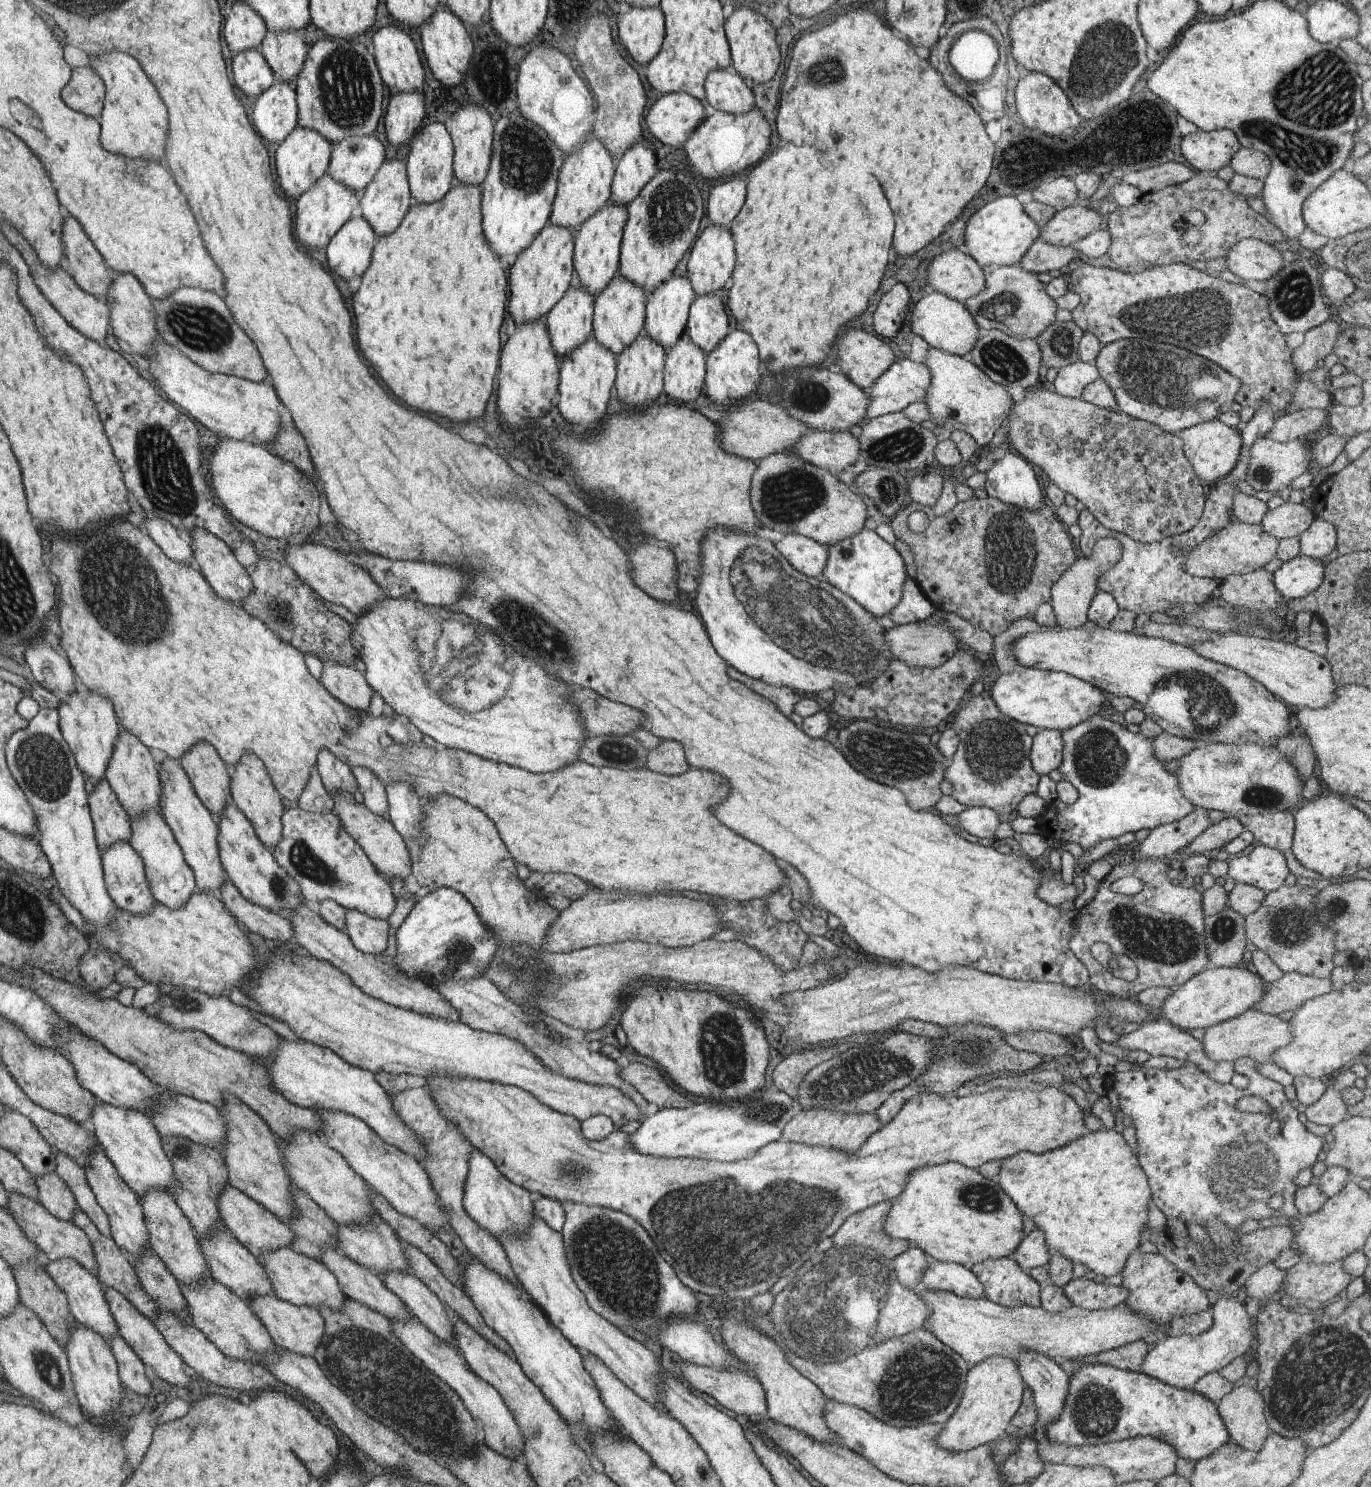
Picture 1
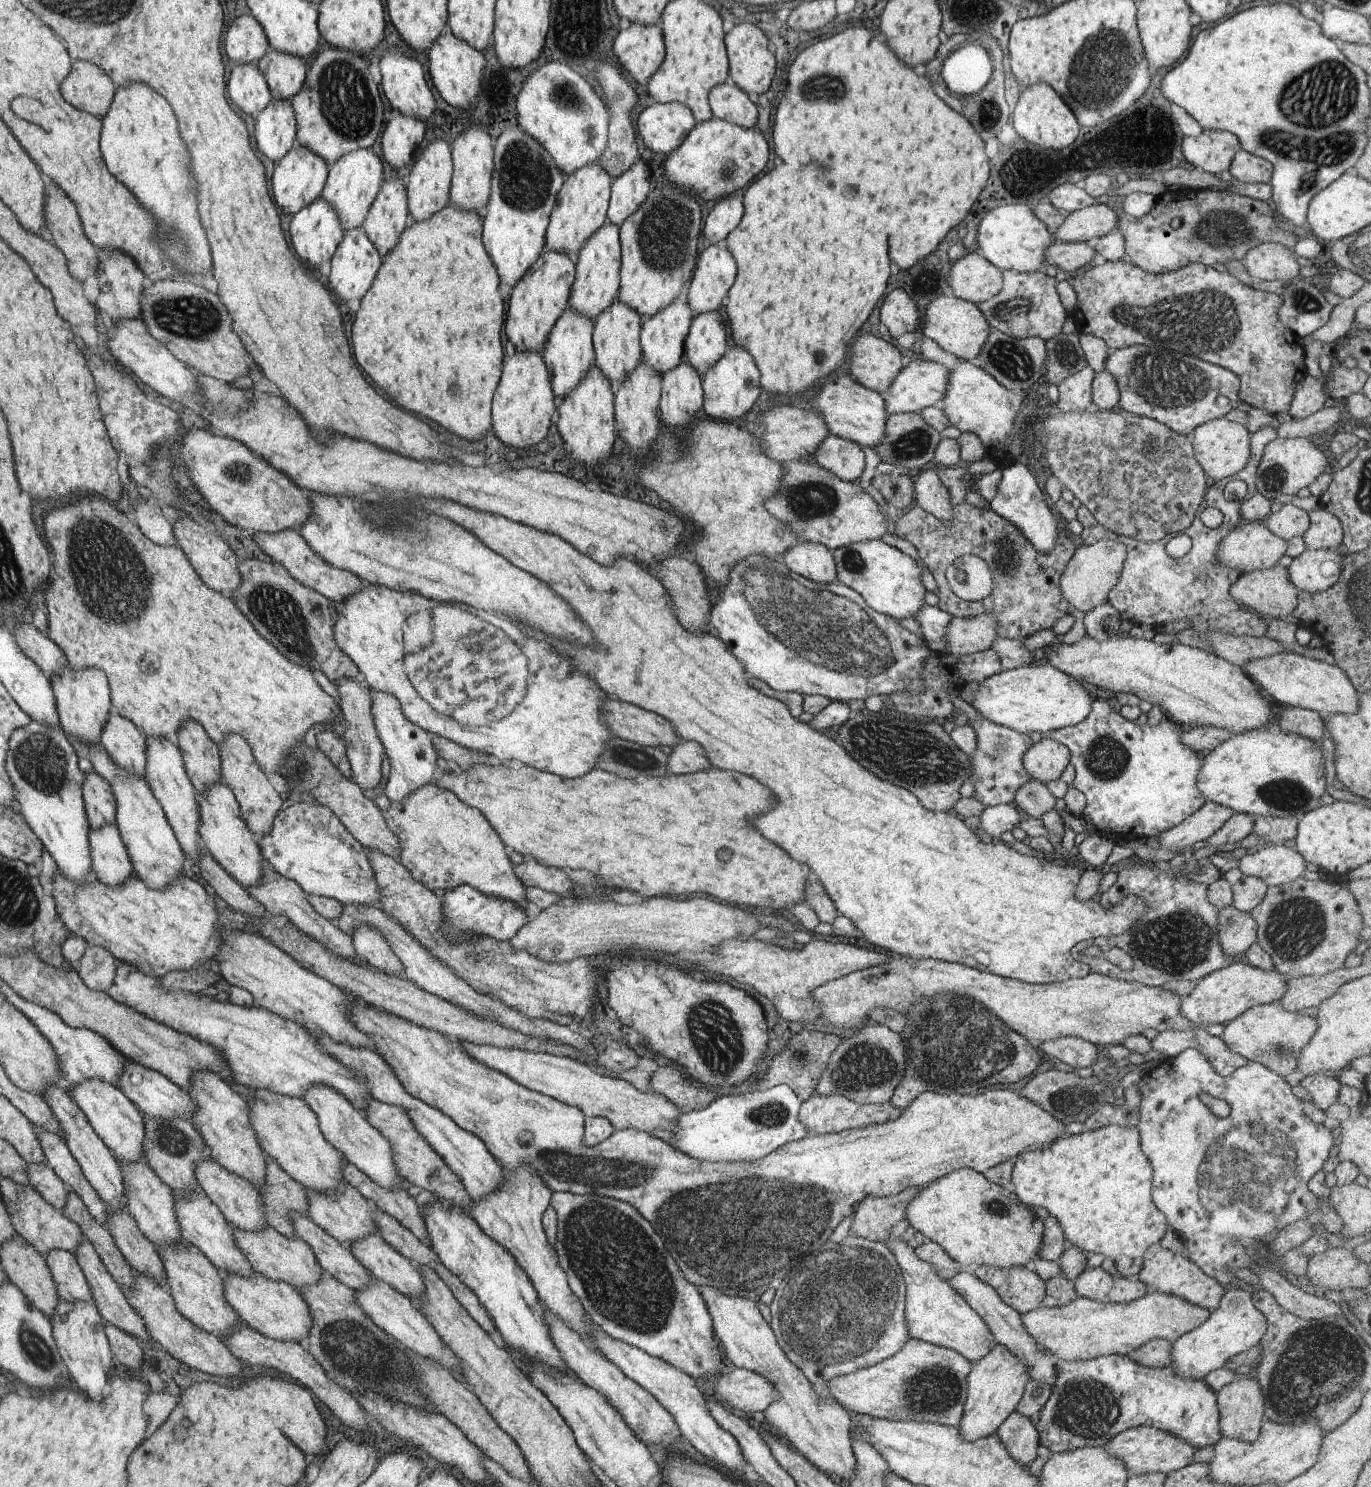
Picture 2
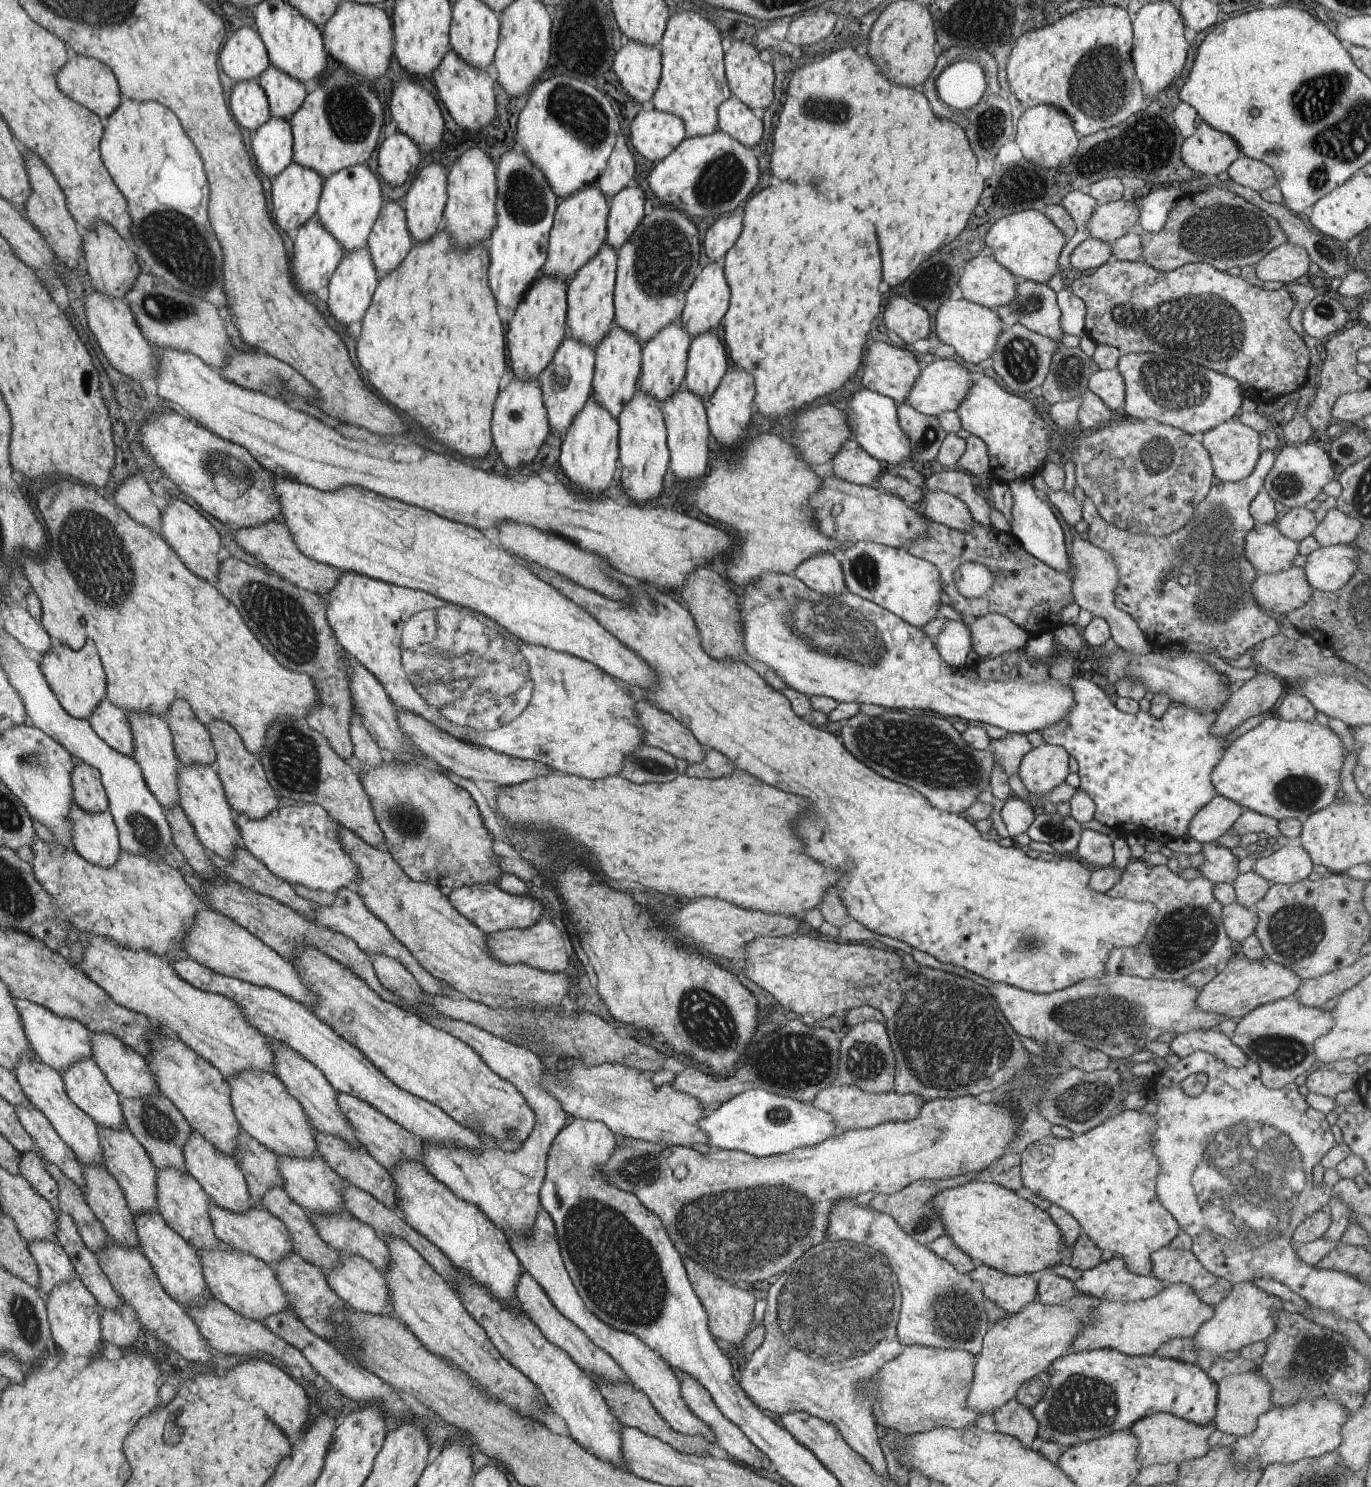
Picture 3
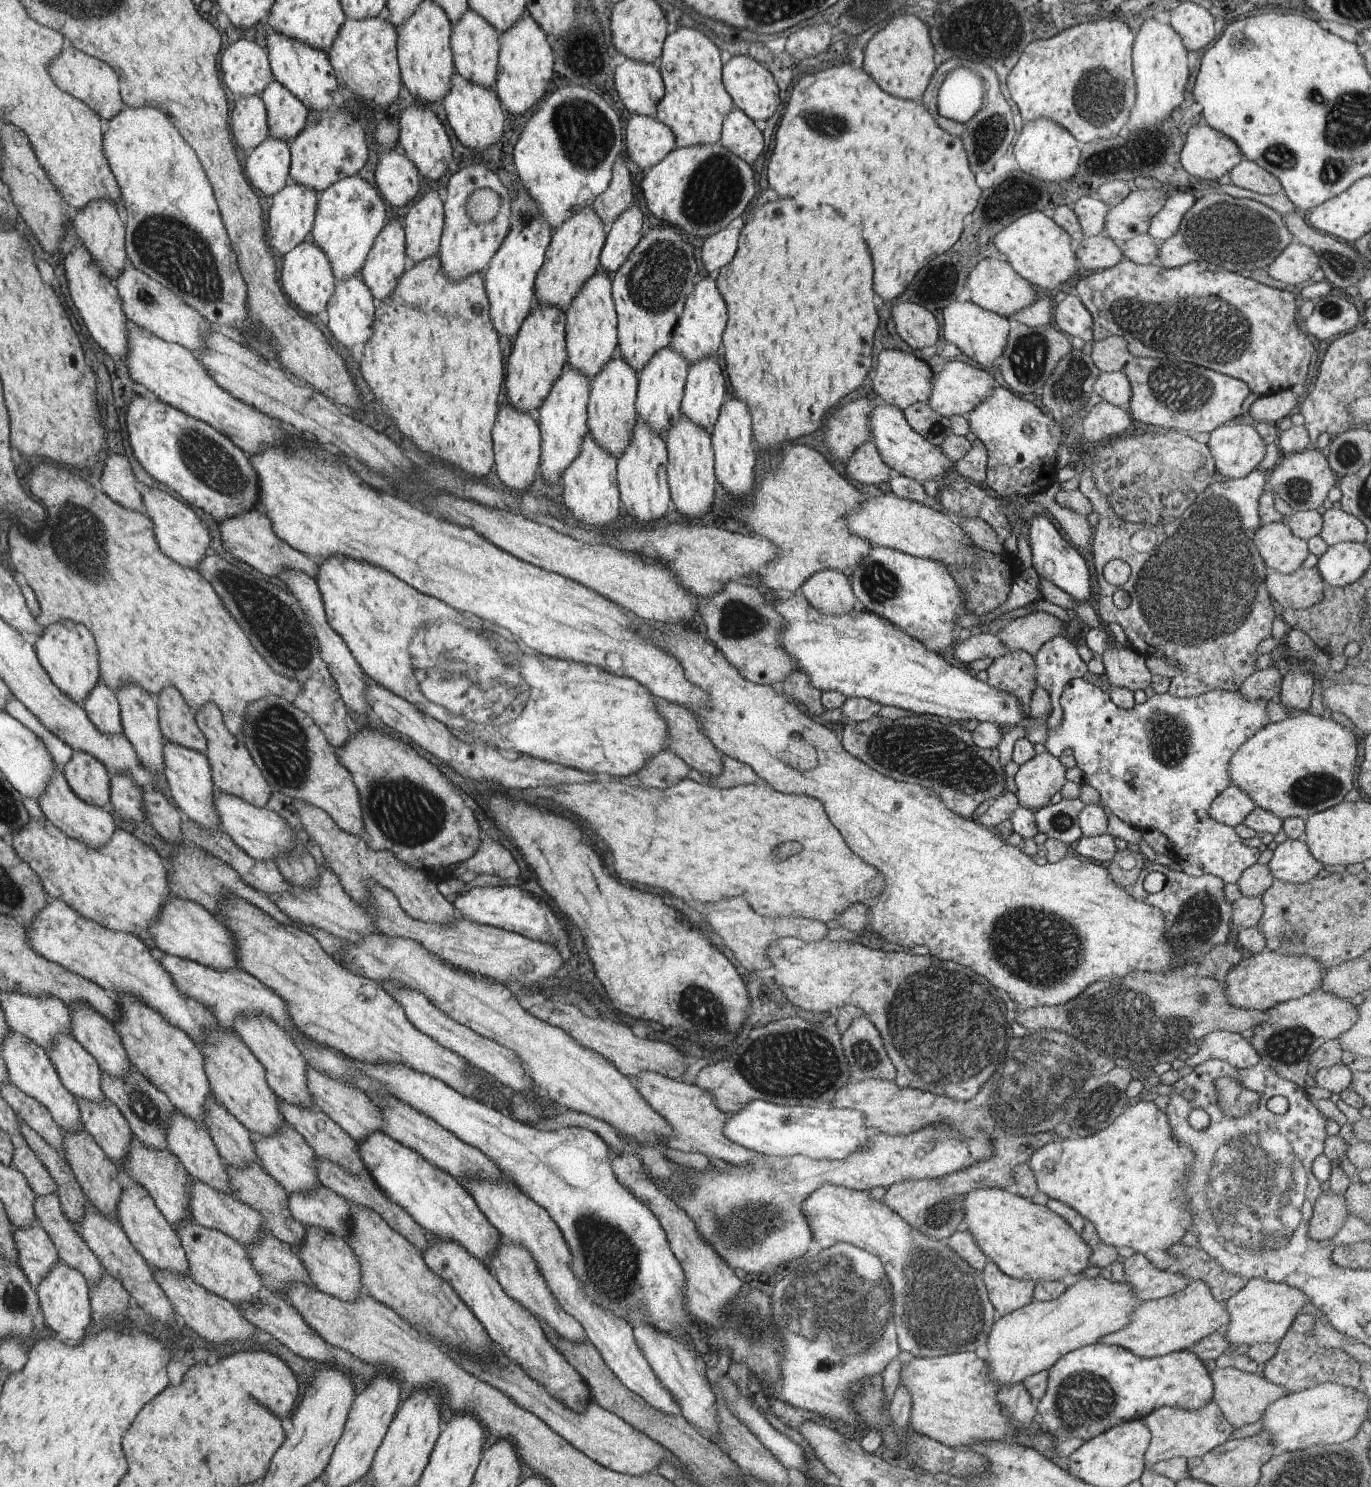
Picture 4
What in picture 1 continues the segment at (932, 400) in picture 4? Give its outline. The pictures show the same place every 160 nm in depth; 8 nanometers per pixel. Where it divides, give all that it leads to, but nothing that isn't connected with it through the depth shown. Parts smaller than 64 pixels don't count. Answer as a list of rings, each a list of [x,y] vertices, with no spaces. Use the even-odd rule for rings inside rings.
[[[904,358],[891,363],[875,382],[864,391],[870,398],[865,420],[895,411],[908,404],[921,402],[930,383],[930,372],[925,363],[915,363]]]

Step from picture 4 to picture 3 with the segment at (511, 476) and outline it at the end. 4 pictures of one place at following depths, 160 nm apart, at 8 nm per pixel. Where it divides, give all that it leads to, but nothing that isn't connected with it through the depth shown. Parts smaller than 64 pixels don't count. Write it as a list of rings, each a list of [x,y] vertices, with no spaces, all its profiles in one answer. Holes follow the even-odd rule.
[[[508,377],[503,392],[499,392],[494,404],[494,418],[490,423],[490,435],[499,454],[502,466],[515,472],[515,468],[521,464],[533,462],[535,454],[540,452],[539,446],[549,434],[550,426],[546,409],[542,403],[542,392],[535,381],[518,381],[514,377]]]

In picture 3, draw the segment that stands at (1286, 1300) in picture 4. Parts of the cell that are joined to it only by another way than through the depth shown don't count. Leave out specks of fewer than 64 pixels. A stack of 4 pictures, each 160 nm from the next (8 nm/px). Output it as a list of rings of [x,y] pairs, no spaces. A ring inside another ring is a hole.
[[[1243,1281],[1227,1290],[1227,1296],[1213,1306],[1213,1316],[1204,1322],[1192,1338],[1198,1352],[1195,1365],[1207,1371],[1212,1362],[1225,1352],[1239,1353],[1248,1344],[1264,1341],[1274,1331],[1273,1309],[1279,1300],[1261,1291],[1252,1282]]]

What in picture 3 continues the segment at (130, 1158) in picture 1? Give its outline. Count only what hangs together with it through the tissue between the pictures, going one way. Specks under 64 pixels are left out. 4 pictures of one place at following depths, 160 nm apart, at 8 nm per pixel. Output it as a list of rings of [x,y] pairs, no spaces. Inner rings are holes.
[[[92,1058],[79,1059],[74,1066],[61,1072],[61,1076],[65,1084],[66,1095],[70,1097],[83,1112],[86,1112],[97,1126],[112,1129],[125,1127],[125,1118],[122,1115],[119,1094],[114,1091],[114,1088],[111,1088],[111,1085],[106,1079],[106,1075],[102,1072],[102,1069],[95,1064]]]

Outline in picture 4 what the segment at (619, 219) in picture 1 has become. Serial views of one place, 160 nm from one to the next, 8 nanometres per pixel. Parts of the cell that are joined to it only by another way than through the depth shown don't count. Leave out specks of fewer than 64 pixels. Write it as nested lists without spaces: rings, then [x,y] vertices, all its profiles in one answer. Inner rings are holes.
[[[602,269],[595,272],[579,288],[578,295],[571,300],[565,314],[566,363],[575,368],[575,372],[579,370],[579,373],[593,378],[617,351],[617,312],[614,308],[611,274]]]

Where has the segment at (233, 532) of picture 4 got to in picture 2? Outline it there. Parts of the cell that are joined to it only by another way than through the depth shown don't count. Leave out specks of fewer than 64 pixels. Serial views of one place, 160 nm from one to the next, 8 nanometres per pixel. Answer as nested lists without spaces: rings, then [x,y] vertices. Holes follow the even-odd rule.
[[[287,527],[274,533],[253,532],[252,540],[263,554],[269,556],[271,562],[280,564],[295,582],[318,592],[333,603],[343,602],[347,595],[358,591],[363,586],[363,581],[352,572],[335,568],[317,556],[317,553],[302,539],[301,534],[295,528]]]

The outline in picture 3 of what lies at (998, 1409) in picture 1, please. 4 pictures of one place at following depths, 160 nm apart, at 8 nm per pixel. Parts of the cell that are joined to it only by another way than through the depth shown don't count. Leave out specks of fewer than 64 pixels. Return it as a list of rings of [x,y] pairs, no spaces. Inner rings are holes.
[[[1075,1292],[1068,1304],[1060,1305],[1044,1305],[1035,1297],[1017,1312],[990,1323],[983,1335],[980,1351],[975,1356],[966,1405],[981,1416],[992,1414],[1010,1398],[1015,1398],[1016,1390],[1023,1382],[1046,1371],[1052,1361],[1069,1353],[1075,1337],[1090,1322],[1092,1311],[1100,1302],[1097,1297],[1079,1292]]]

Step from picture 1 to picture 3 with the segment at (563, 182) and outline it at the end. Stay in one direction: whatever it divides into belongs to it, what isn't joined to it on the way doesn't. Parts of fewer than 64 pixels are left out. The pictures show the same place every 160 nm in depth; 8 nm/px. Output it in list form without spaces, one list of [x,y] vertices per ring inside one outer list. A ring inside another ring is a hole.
[[[596,185],[583,187],[567,198],[558,200],[549,234],[549,255],[545,266],[542,267],[541,275],[563,278],[566,283],[571,280],[579,268],[589,259],[593,259],[603,246],[607,215],[605,198]]]

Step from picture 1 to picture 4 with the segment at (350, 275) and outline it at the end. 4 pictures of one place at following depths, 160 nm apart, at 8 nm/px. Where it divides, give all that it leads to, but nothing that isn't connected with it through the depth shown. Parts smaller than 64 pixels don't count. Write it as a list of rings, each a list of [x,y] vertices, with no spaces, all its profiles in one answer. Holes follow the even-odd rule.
[[[353,274],[347,280],[335,282],[334,293],[326,305],[327,330],[331,332],[333,338],[345,346],[347,350],[353,348],[355,344],[363,344],[369,340],[369,336],[374,333],[374,311],[375,298],[371,293],[370,286],[363,281],[362,274]]]

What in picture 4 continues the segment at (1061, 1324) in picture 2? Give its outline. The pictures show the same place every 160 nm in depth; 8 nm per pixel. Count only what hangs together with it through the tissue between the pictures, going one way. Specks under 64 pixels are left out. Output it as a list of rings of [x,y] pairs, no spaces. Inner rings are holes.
[[[1189,1281],[1180,1292],[1161,1299],[1141,1301],[1133,1306],[1133,1312],[1123,1328],[1117,1332],[1099,1336],[1097,1344],[1111,1344],[1122,1347],[1139,1358],[1161,1357],[1171,1352],[1184,1351],[1226,1327],[1229,1316],[1225,1312],[1224,1303],[1215,1302],[1209,1288],[1203,1282]]]

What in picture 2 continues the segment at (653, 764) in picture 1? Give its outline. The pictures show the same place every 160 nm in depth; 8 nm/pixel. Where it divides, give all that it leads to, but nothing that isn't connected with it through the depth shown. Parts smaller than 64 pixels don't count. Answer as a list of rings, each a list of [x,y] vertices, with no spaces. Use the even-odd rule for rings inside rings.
[[[683,742],[683,744],[671,747],[667,759],[668,774],[686,775],[709,769],[709,762],[703,756],[703,748],[695,742]]]

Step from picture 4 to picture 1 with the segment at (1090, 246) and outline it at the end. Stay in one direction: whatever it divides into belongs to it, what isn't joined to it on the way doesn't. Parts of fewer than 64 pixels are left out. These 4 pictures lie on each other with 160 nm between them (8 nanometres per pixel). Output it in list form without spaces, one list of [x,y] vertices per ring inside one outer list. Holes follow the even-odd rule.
[[[1037,238],[1027,252],[1024,252],[1023,258],[1017,265],[1027,269],[1027,272],[1037,274],[1072,266],[1072,263],[1077,260],[1081,260],[1080,255],[1073,247],[1055,246]]]

